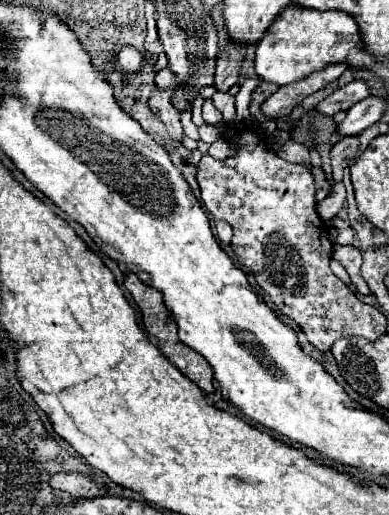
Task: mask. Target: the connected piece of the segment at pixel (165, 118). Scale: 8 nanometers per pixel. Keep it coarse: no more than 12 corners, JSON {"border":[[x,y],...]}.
{"border":[[153,90],[149,108],[175,142],[183,140],[173,90]]}

